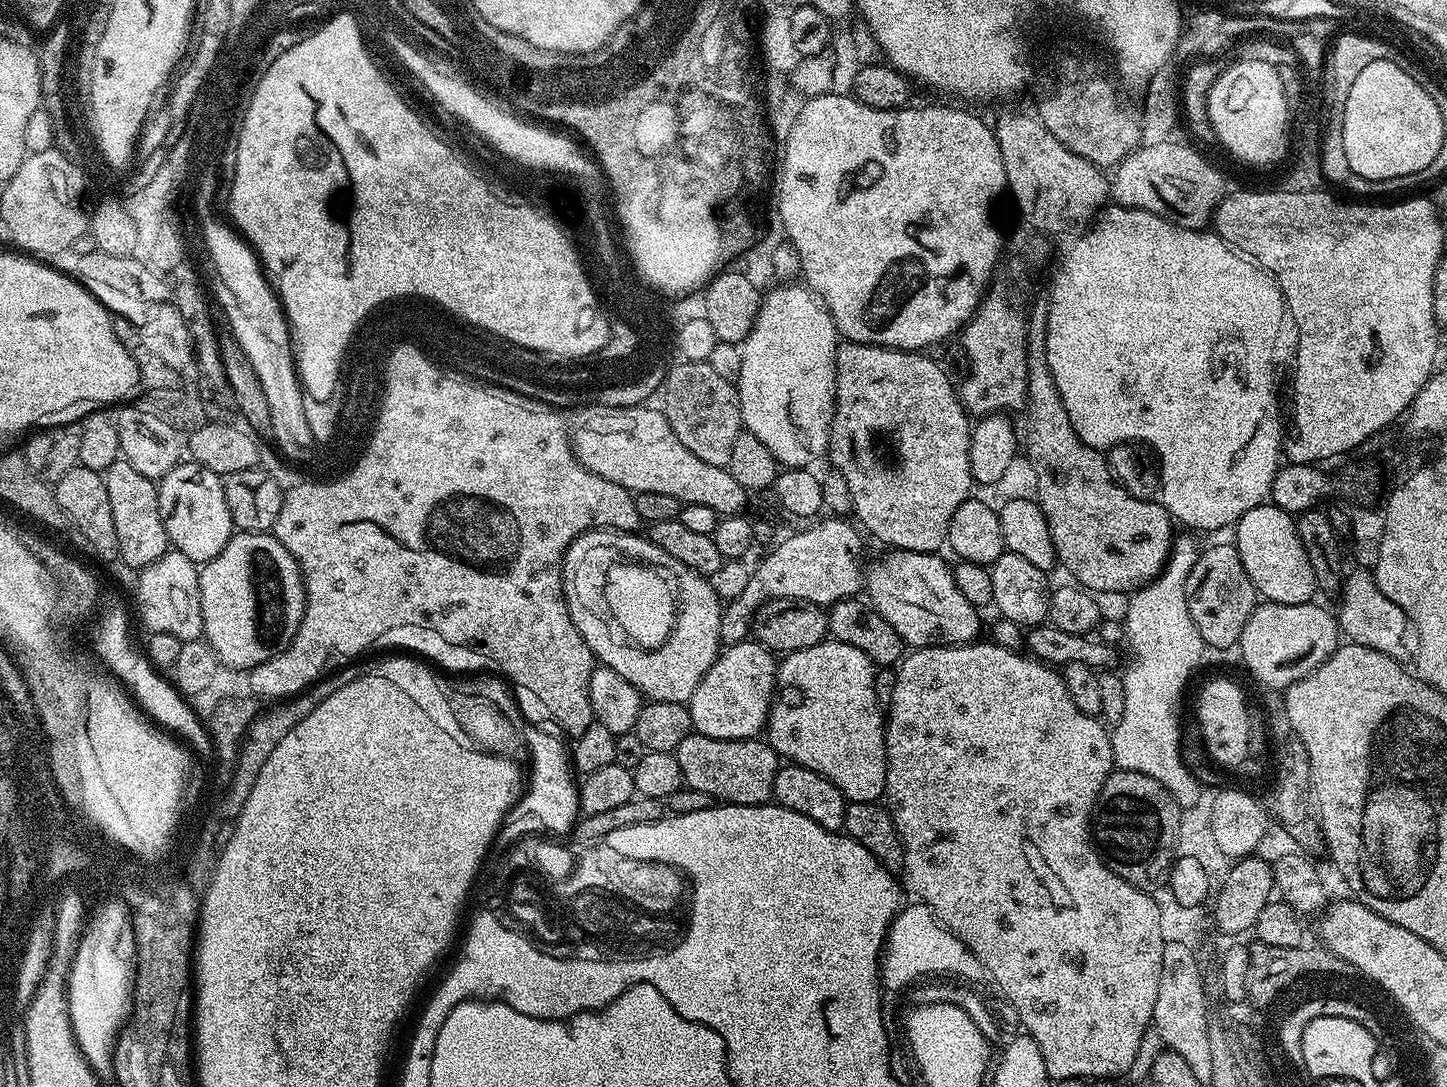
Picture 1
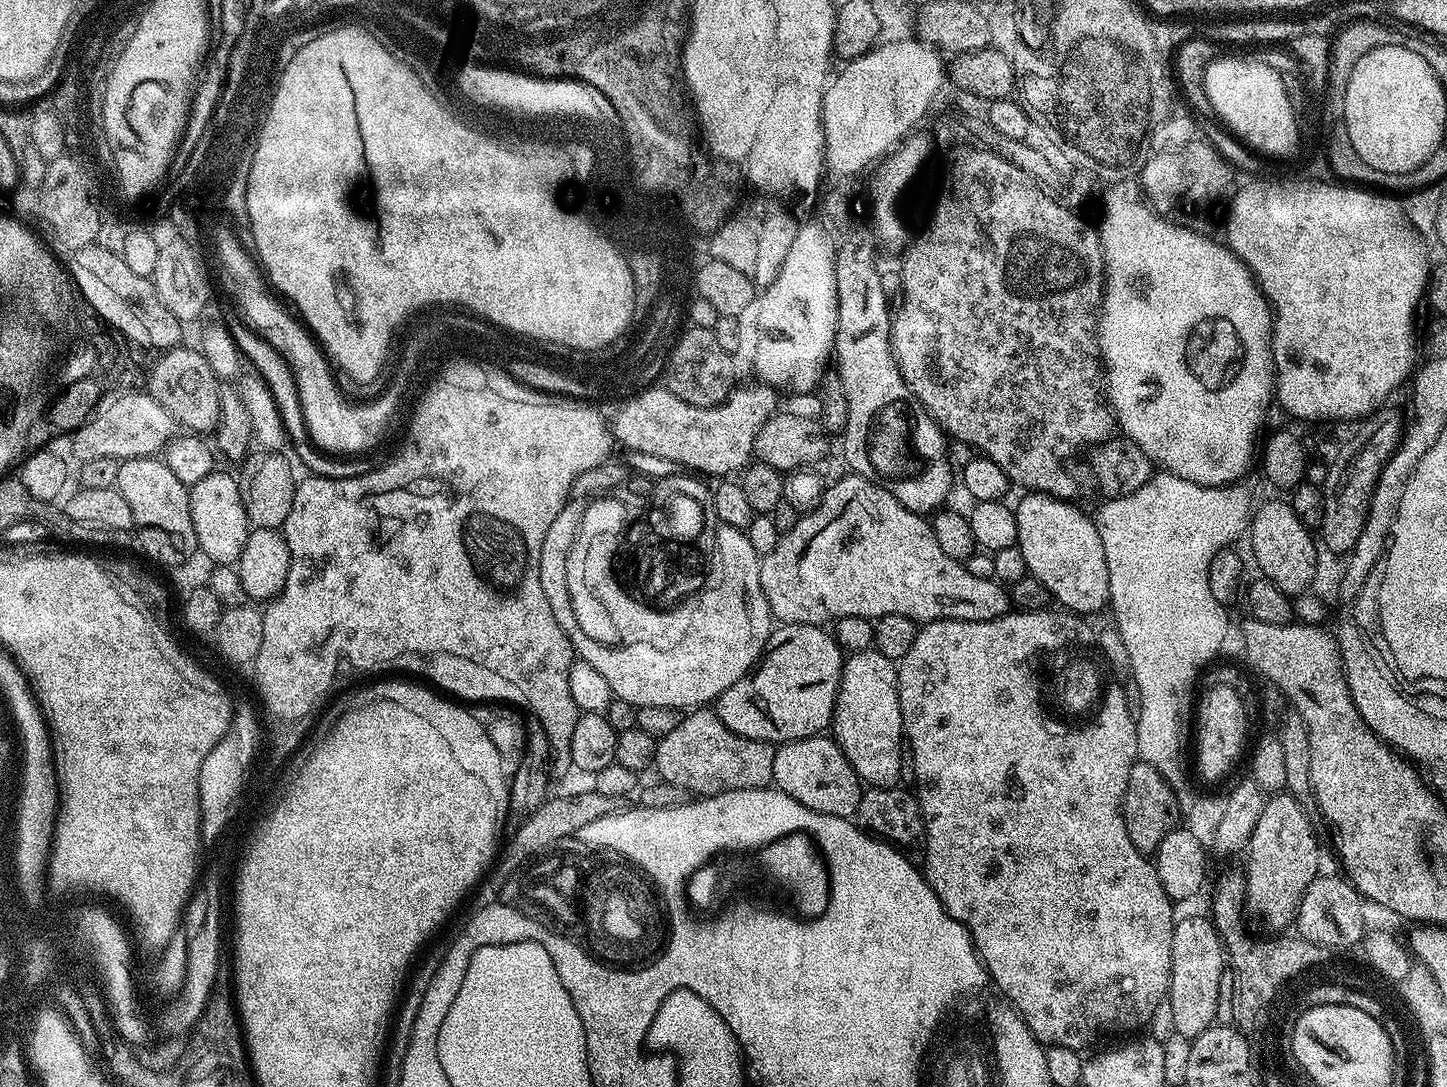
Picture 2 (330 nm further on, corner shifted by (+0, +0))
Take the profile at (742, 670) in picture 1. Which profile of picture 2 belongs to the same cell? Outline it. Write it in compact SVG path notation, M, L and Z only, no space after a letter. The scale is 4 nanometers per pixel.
M780 624L755 668L714 701L716 717L734 734L779 746L829 731L846 656L835 635L818 624Z

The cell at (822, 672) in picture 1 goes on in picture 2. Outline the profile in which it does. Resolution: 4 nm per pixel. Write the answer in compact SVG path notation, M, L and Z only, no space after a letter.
M870 647L864 652L853 652L845 659L843 674L840 676L840 690L836 695L836 713L832 716L831 735L840 745L842 754L865 785L874 788L895 788L901 783L900 771L906 768L906 741L904 723L898 698L897 665L886 654Z

